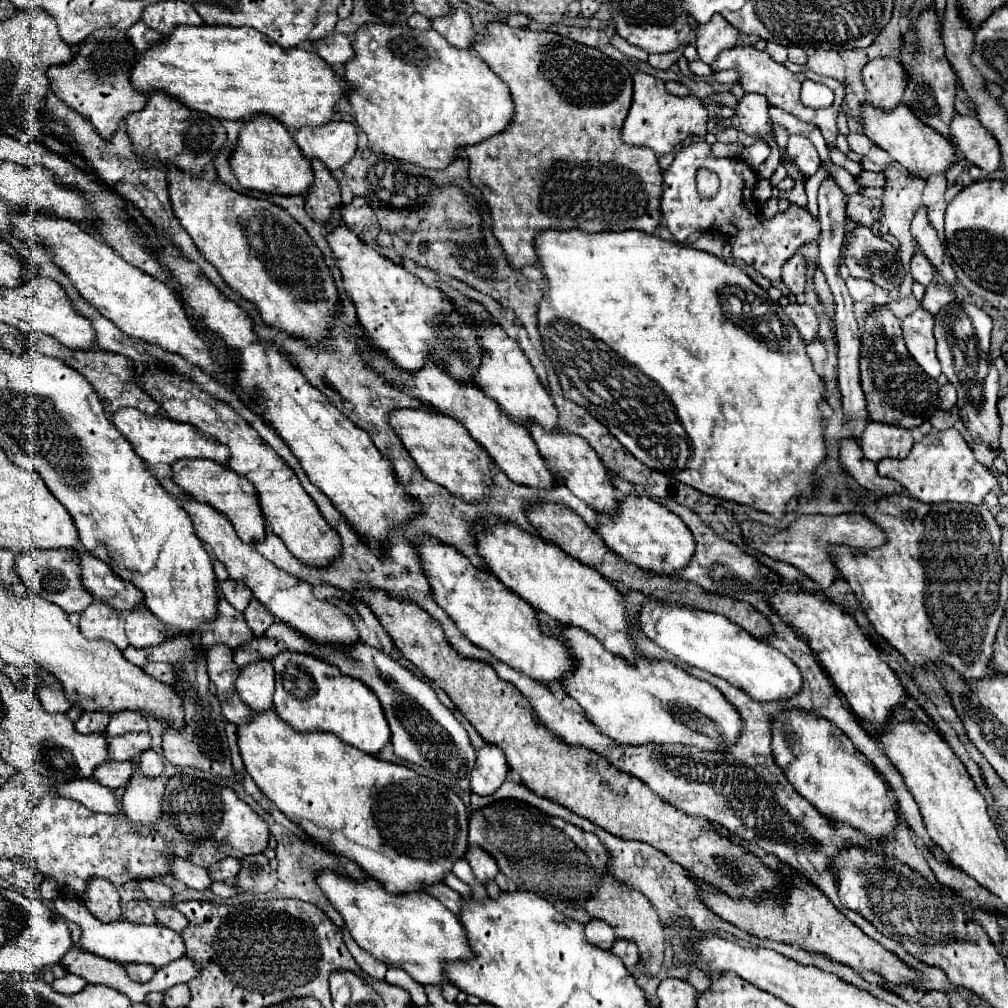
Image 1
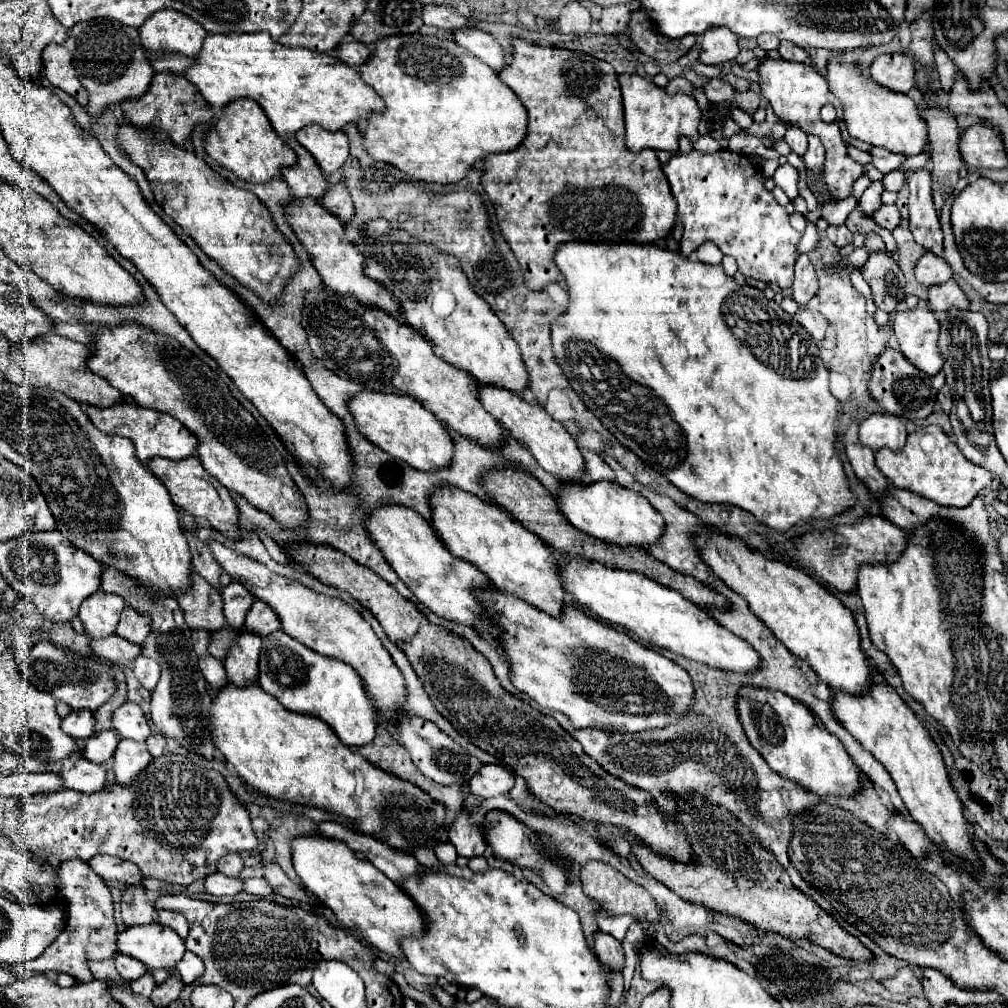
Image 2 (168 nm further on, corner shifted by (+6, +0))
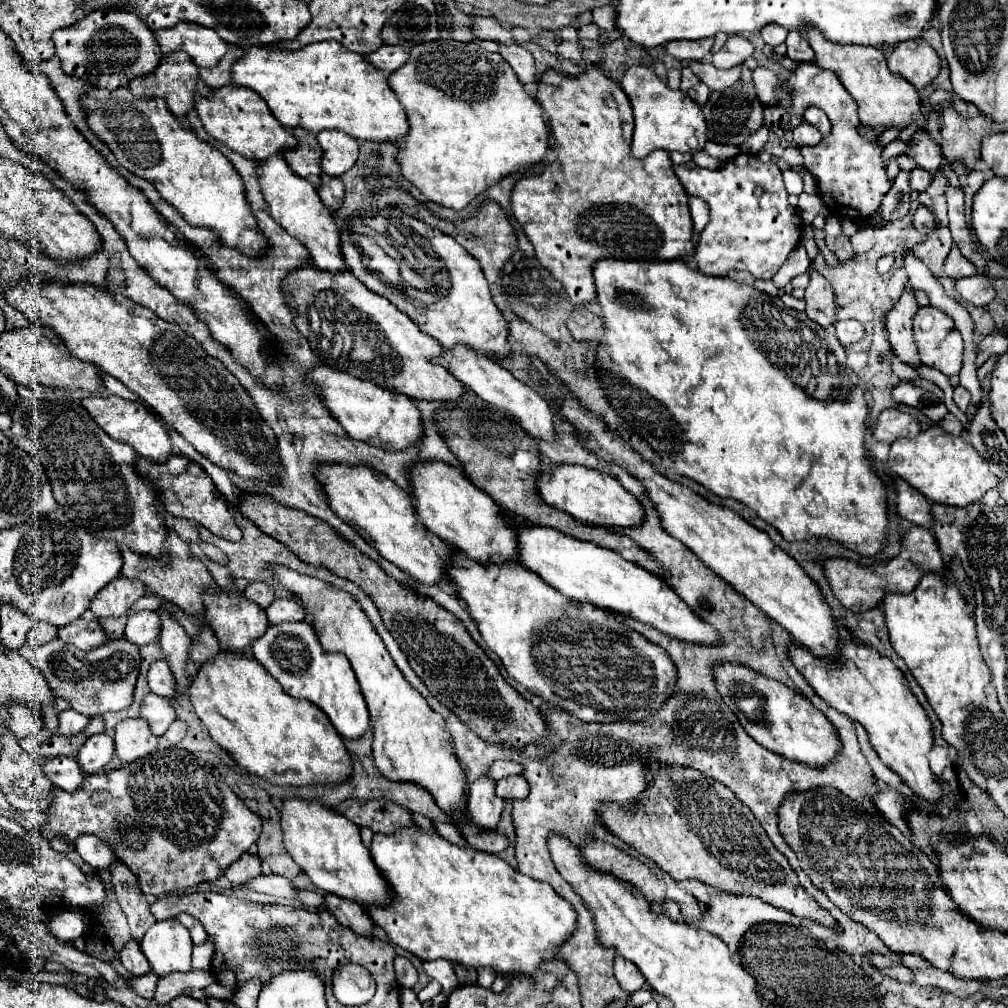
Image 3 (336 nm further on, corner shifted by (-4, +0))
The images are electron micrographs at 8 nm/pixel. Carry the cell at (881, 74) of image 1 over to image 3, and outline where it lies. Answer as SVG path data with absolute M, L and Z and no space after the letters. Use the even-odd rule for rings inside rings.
M905 40L887 58L891 72L901 74L917 90L929 86L941 70L941 58L925 40Z

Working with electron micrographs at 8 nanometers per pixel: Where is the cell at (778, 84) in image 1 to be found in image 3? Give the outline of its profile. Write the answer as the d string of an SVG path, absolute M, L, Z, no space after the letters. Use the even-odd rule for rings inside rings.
M801 62L791 74L787 88L793 96L791 108L801 108L803 112L803 108L819 106L831 120L832 130L829 136L816 146L800 148L809 172L817 178L821 200L837 218L849 218L857 222L869 220L879 210L883 196L893 186L893 182L885 174L885 162L881 160L883 144L879 142L879 138L865 138L857 132L857 128L861 126L857 104L845 90L845 86L839 82L839 78L829 70L823 70L811 62Z

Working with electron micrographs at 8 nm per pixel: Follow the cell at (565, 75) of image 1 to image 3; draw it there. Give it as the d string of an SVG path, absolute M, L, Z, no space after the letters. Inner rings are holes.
M597 68L585 70L579 78L563 78L555 70L549 70L539 84L537 102L545 110L553 134L551 150L557 150L557 160L535 166L535 170L541 172L533 172L533 176L517 182L511 196L511 208L523 232L535 246L541 266L559 278L573 304L585 306L595 300L593 268L601 258L653 262L681 260L685 254L693 254L693 220L687 206L689 196L675 178L673 162L667 152L657 150L645 160L633 158L633 126L629 126L633 124L633 114L617 82L609 80Z

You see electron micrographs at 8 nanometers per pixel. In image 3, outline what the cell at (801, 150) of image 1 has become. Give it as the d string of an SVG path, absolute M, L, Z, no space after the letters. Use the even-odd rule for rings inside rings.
M803 120L799 126L793 128L793 140L799 146L815 146L821 140L821 132L813 124L809 124L809 122Z

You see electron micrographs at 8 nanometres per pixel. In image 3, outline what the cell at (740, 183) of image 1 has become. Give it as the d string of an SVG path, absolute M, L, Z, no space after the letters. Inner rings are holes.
M739 154L717 170L687 162L675 166L675 174L687 194L707 200L711 208L711 220L699 234L695 248L697 268L707 276L727 276L729 270L747 270L755 278L771 280L801 240L801 220L787 202L789 194L781 170L773 162L761 164L753 154ZM757 184L765 188L761 198L753 194Z

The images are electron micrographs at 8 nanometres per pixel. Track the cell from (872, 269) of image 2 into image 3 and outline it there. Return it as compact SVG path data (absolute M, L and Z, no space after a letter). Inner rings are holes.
M905 290L905 296L901 296L901 300L887 314L887 332L889 332L891 350L901 362L913 368L921 364L919 354L917 354L917 344L913 338L913 330L911 330L911 320L917 308L919 306L913 298L913 290Z

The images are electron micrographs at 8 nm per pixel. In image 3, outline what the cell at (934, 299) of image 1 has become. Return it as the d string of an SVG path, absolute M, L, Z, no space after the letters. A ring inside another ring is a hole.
M985 274L961 278L961 280L957 280L955 286L957 286L957 292L963 296L963 300L967 300L975 306L987 306L995 298L995 288L991 286L991 282Z

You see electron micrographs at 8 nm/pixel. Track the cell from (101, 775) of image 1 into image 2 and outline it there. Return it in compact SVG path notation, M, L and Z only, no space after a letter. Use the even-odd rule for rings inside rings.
M69 758L69 762L63 762L59 774L69 790L95 794L105 788L105 766L93 764L85 758Z

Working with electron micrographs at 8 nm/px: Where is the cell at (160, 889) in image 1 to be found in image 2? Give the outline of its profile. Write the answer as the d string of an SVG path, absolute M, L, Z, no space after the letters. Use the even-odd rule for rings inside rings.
M99 854L89 862L89 866L105 880L115 880L123 884L141 884L143 874L133 862L125 862L121 858L113 858L107 854Z

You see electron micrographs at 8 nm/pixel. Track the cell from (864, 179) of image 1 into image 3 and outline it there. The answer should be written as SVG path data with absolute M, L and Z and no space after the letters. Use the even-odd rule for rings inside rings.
M915 168L911 172L911 188L919 190L919 192L925 192L929 188L931 180L933 180L932 175L927 174L927 170L923 170L923 168Z

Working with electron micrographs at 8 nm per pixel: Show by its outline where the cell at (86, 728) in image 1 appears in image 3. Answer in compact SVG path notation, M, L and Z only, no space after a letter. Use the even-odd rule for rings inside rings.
M67 710L67 712L59 712L59 726L57 726L57 734L61 736L71 736L71 734L79 734L85 726L87 726L89 718L75 712L75 710Z

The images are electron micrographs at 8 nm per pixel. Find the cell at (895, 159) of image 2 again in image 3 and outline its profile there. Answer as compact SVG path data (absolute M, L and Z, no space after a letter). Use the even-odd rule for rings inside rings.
M925 128L917 130L917 134L913 138L913 146L907 152L907 158L913 158L917 162L917 166L929 170L931 174L937 172L939 162L941 162L941 150L939 150L939 144L929 136L929 132Z

